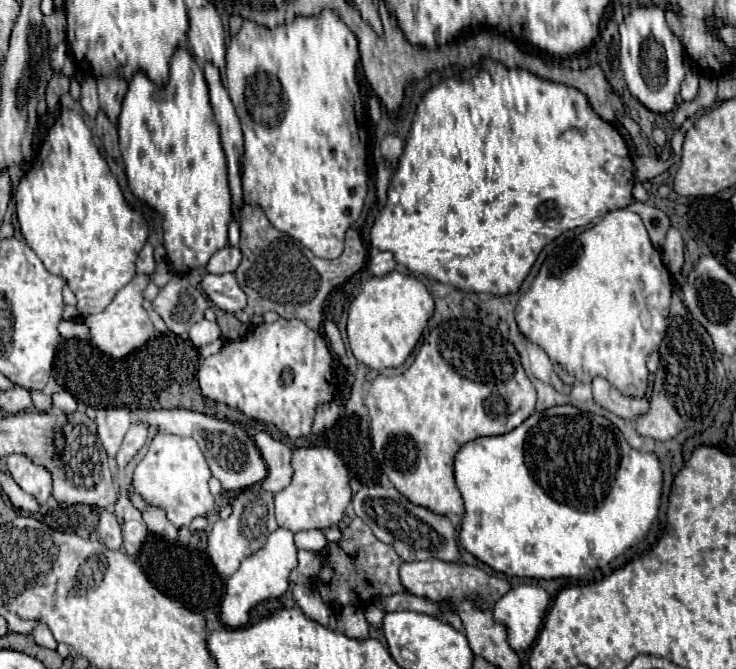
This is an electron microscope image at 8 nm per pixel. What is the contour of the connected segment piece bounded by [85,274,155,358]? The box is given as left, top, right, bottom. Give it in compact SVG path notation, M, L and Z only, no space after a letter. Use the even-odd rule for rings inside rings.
M137 274L133 276L133 280L121 288L117 292L117 296L113 298L113 302L99 314L87 316L87 326L91 328L91 342L105 354L113 356L113 358L123 358L129 352L133 352L135 348L143 346L155 332L153 322L147 314L147 310L143 308L143 292L147 288L147 284L151 282L151 276L147 274Z

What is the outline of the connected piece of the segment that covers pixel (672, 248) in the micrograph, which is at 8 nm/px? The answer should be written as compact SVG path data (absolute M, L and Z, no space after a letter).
M671 226L667 232L667 238L665 238L665 244L663 244L663 262L669 268L669 272L673 272L673 274L681 272L683 250L685 250L685 246L683 246L681 232L675 226Z

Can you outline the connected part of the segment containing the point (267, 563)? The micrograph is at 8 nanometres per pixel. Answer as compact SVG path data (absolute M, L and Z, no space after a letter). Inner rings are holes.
M277 528L275 532L269 534L263 548L255 552L253 556L245 558L239 570L233 576L229 576L225 586L225 596L221 602L221 620L231 628L245 626L249 622L249 610L255 604L263 600L279 598L289 590L289 574L293 568L297 568L295 534L289 532L287 528Z

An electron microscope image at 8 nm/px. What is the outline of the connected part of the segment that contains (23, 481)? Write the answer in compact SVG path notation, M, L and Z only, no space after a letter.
M11 454L5 458L7 470L11 472L13 480L31 496L37 498L37 502L45 504L49 496L53 494L53 480L49 476L47 468L41 468L39 464L33 464L27 456Z

